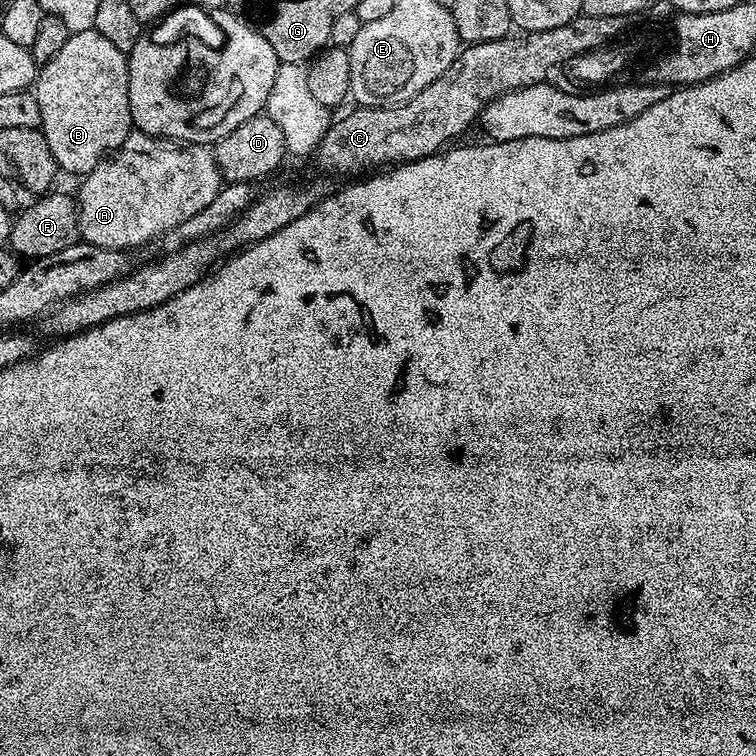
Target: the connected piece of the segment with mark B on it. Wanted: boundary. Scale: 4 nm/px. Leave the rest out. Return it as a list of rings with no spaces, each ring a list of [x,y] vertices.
[[[95,28],[73,32],[66,46],[50,58],[39,69],[34,85],[38,106],[42,109],[40,128],[54,154],[57,169],[61,173],[73,172],[76,178],[94,170],[105,156],[113,153],[126,142],[129,132],[133,131],[130,114],[130,94],[128,93],[128,58],[125,52],[118,50],[108,39],[102,38]]]

